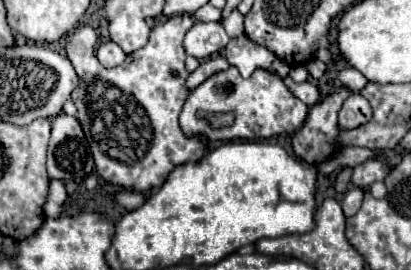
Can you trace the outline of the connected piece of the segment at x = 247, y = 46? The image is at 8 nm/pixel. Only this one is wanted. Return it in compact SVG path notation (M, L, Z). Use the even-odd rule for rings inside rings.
M246 35L230 39L230 43L224 49L224 57L230 65L238 67L238 71L244 77L250 77L256 69L268 69L276 59L276 55L270 49L246 39Z

